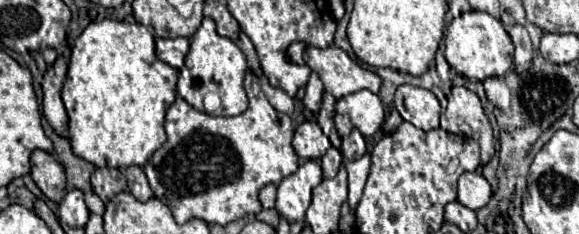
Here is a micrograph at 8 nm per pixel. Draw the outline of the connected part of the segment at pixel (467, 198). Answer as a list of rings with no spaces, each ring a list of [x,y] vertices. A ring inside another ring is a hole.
[[[472,171],[472,173],[464,173],[458,179],[458,203],[462,203],[464,207],[478,211],[482,209],[492,197],[492,187],[490,183],[482,177],[482,173]]]

